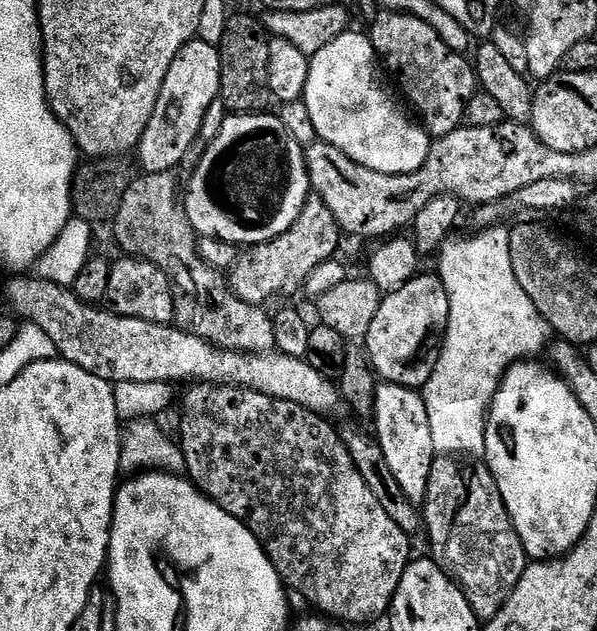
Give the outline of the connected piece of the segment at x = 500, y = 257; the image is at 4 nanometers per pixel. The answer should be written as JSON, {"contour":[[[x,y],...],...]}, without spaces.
{"contour":[[[497,224],[481,229],[473,238],[464,238],[454,243],[452,263],[448,266],[446,278],[448,294],[452,297],[448,333],[444,335],[440,352],[431,367],[428,387],[423,387],[422,393],[428,406],[437,455],[461,456],[476,454],[488,446],[488,416],[504,375],[516,363],[535,359],[536,353],[540,349],[541,353],[549,345],[550,327],[520,275],[516,273],[512,236],[507,225]]]}

